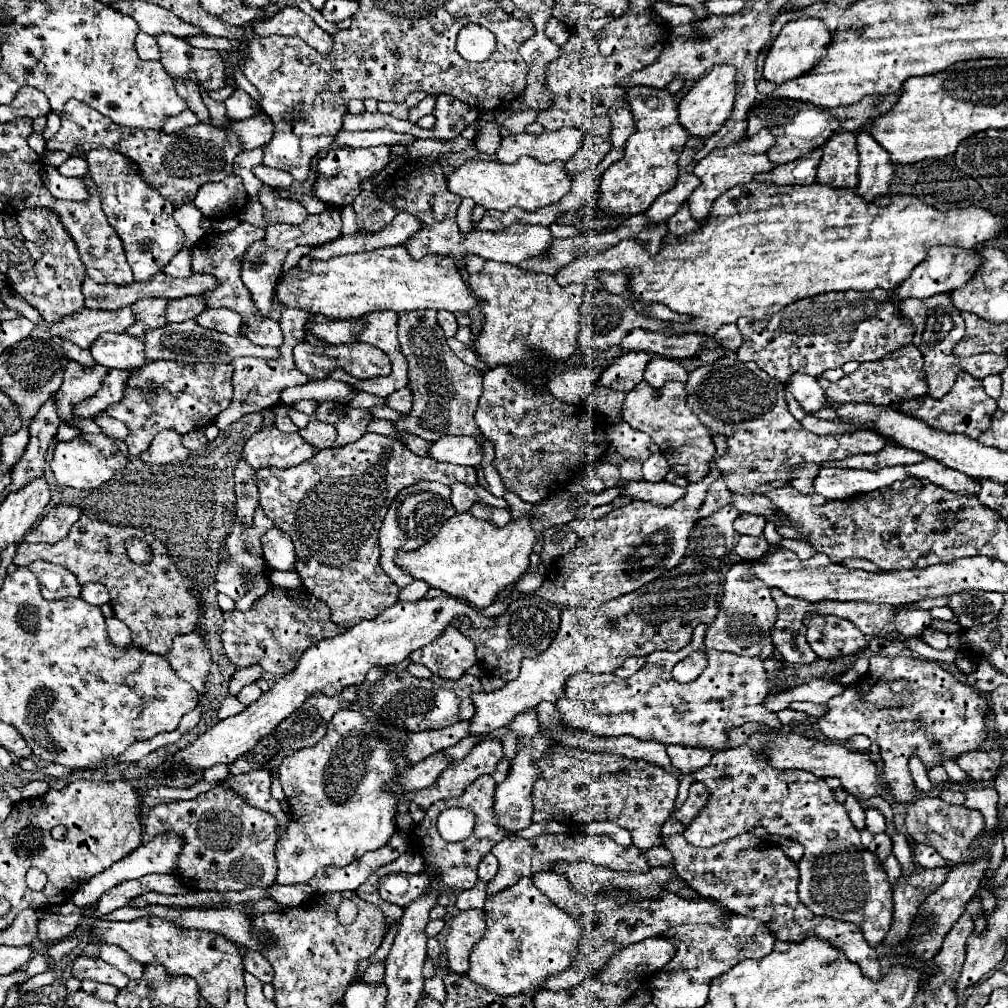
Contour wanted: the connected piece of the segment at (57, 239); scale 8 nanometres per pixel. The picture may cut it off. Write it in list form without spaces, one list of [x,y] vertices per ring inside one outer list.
[[[27,208],[17,214],[17,222],[19,222],[23,238],[35,242],[43,250],[43,258],[37,260],[25,272],[9,270],[7,272],[7,278],[11,282],[9,286],[13,286],[13,290],[21,294],[33,308],[37,308],[45,322],[57,322],[63,316],[69,316],[81,310],[83,308],[81,282],[85,278],[85,268],[83,268],[77,248],[73,246],[73,240],[65,232],[57,216],[53,216],[53,212],[45,208]]]

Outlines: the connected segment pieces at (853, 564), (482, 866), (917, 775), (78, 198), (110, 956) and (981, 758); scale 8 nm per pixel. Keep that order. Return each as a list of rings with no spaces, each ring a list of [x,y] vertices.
[[[847,559],[842,562],[843,566],[848,568],[861,569],[867,572],[878,573],[881,570],[873,563],[863,559]]]
[[[493,854],[483,856],[483,860],[479,862],[479,878],[485,880],[485,882],[489,882],[497,874],[497,866],[499,864],[497,864],[497,858]]]
[[[911,756],[909,758],[909,768],[911,768],[911,774],[913,774],[913,780],[915,780],[915,786],[919,792],[929,792],[933,788],[933,784],[929,782],[927,778],[927,772],[925,772],[925,766],[923,762],[917,758],[917,756]]]
[[[47,166],[47,168],[43,170],[41,180],[43,180],[45,188],[47,188],[55,198],[73,200],[73,202],[85,202],[85,200],[89,200],[89,192],[87,192],[85,184],[81,182],[81,178],[61,176],[53,166]]]
[[[103,946],[101,954],[99,954],[101,960],[105,960],[107,964],[119,968],[123,974],[127,974],[131,980],[137,980],[141,974],[143,974],[143,966],[133,960],[123,948],[119,946]]]
[[[993,746],[991,752],[975,750],[965,752],[957,758],[957,764],[973,778],[973,780],[991,780],[995,778],[999,766],[1001,766],[1001,750]]]

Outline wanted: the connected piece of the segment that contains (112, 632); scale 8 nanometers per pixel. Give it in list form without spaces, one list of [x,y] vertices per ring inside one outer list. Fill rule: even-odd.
[[[107,618],[105,624],[107,624],[109,642],[117,644],[119,648],[127,648],[127,646],[131,644],[131,632],[129,632],[129,628],[127,628],[121,620],[117,620],[117,618]]]

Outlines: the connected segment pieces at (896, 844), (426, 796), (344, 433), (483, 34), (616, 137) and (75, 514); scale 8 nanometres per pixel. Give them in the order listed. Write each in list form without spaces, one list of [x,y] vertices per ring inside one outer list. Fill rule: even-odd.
[[[903,834],[893,836],[893,856],[899,860],[903,876],[913,872],[915,862],[913,862],[913,856],[911,856],[911,846],[909,846],[909,842],[907,842],[907,838]]]
[[[501,738],[481,740],[481,742],[479,742],[479,744],[477,744],[477,746],[475,746],[475,748],[473,748],[463,760],[453,762],[453,764],[451,764],[451,766],[449,766],[449,768],[447,768],[447,770],[435,780],[435,784],[431,784],[431,786],[419,790],[419,792],[413,796],[413,800],[411,800],[409,806],[407,806],[407,810],[409,810],[411,818],[413,818],[413,822],[421,822],[421,820],[425,818],[427,808],[429,808],[433,802],[461,796],[461,794],[465,792],[465,788],[467,788],[473,780],[477,780],[477,778],[483,776],[483,774],[491,774],[503,758],[505,758],[505,754],[503,754],[503,740],[501,740]]]
[[[347,406],[347,414],[337,422],[337,440],[335,446],[345,446],[359,440],[367,432],[367,424],[373,416],[367,410],[355,410]]]
[[[467,24],[457,38],[457,52],[473,62],[487,60],[495,50],[495,36],[477,24]]]
[[[611,108],[611,142],[615,148],[621,148],[627,138],[635,132],[635,118],[627,108]]]
[[[57,504],[43,516],[43,520],[39,520],[35,528],[31,528],[25,534],[25,542],[55,544],[69,534],[69,528],[73,526],[73,522],[79,520],[79,516],[81,516],[81,510],[77,506]]]

